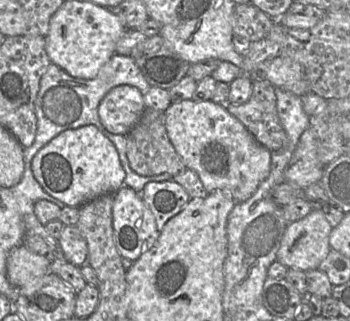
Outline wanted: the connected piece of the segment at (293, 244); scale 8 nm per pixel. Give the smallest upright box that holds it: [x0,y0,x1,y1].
[276,209,332,272]

